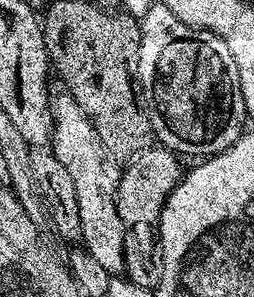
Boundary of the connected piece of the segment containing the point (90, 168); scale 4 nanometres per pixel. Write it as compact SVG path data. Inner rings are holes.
M58 92L51 101L53 114L53 135L51 151L67 167L67 175L71 175L71 183L75 185L75 203L79 203L79 223L81 224L80 244L97 260L97 265L109 275L125 273L125 248L123 247L123 223L117 210L117 184L123 169L118 158L103 147L103 139L95 131L95 127L83 115L79 103L69 93Z

